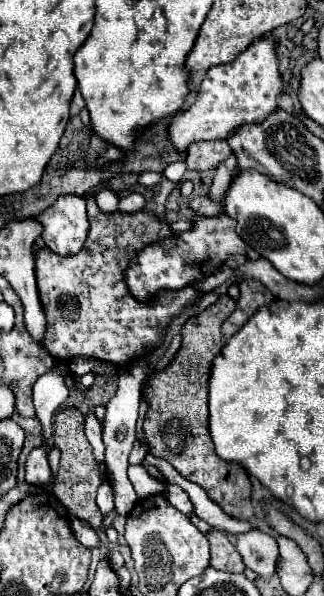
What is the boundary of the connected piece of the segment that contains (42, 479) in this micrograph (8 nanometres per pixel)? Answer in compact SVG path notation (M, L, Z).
M39 446L39 448L33 448L29 454L27 454L27 462L25 462L25 480L29 484L35 484L35 486L43 486L47 484L51 478L51 468L49 468L49 462L47 462L47 452Z

